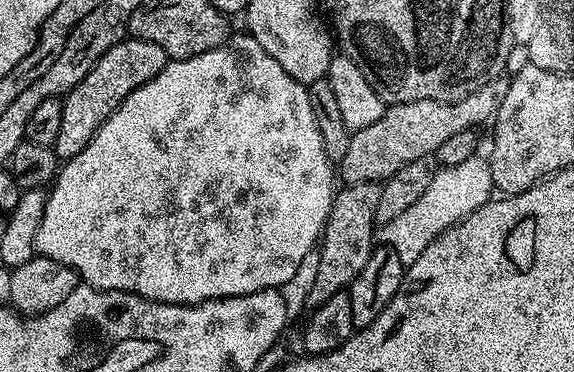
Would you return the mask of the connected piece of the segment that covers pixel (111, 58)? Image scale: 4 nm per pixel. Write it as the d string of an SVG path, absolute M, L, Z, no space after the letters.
M126 38L111 46L111 50L107 50L107 54L103 54L103 58L99 58L99 62L91 66L87 78L83 78L83 82L79 82L79 86L75 86L75 90L71 90L61 100L63 122L59 126L59 138L55 138L52 146L58 161L75 158L75 154L79 154L79 150L83 150L87 142L91 142L99 126L103 126L103 122L107 122L107 118L115 114L127 94L151 82L151 78L155 78L155 74L159 74L159 70L163 70L170 59L160 46L155 46L155 42Z

